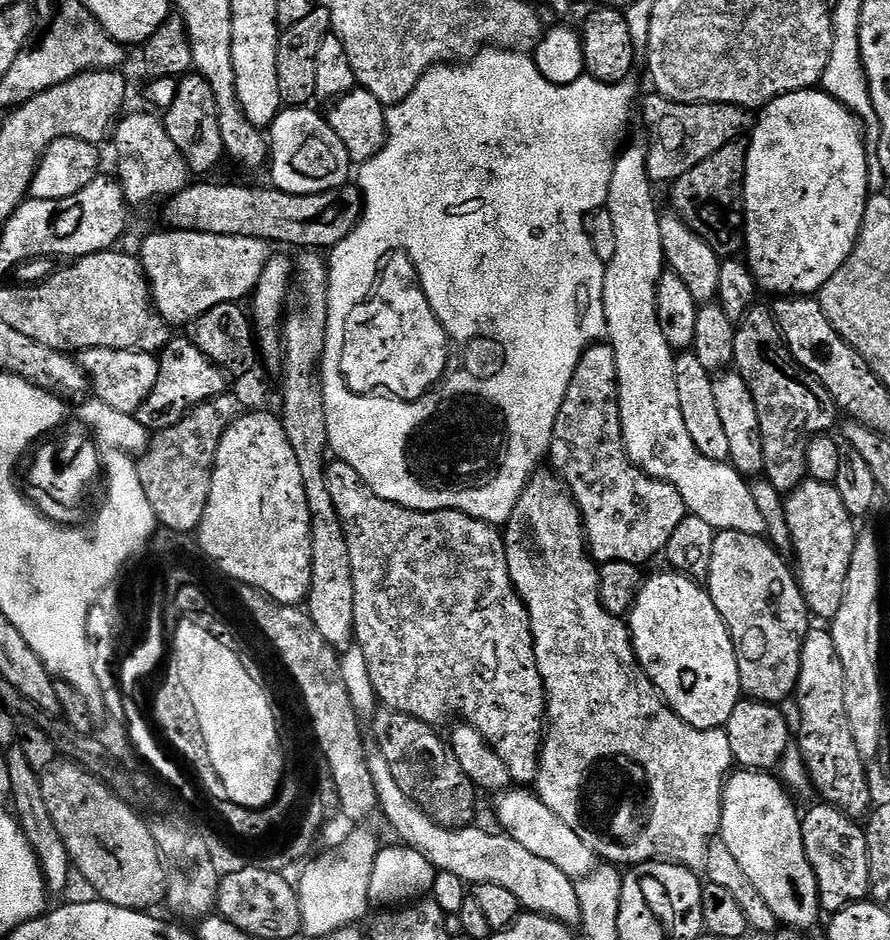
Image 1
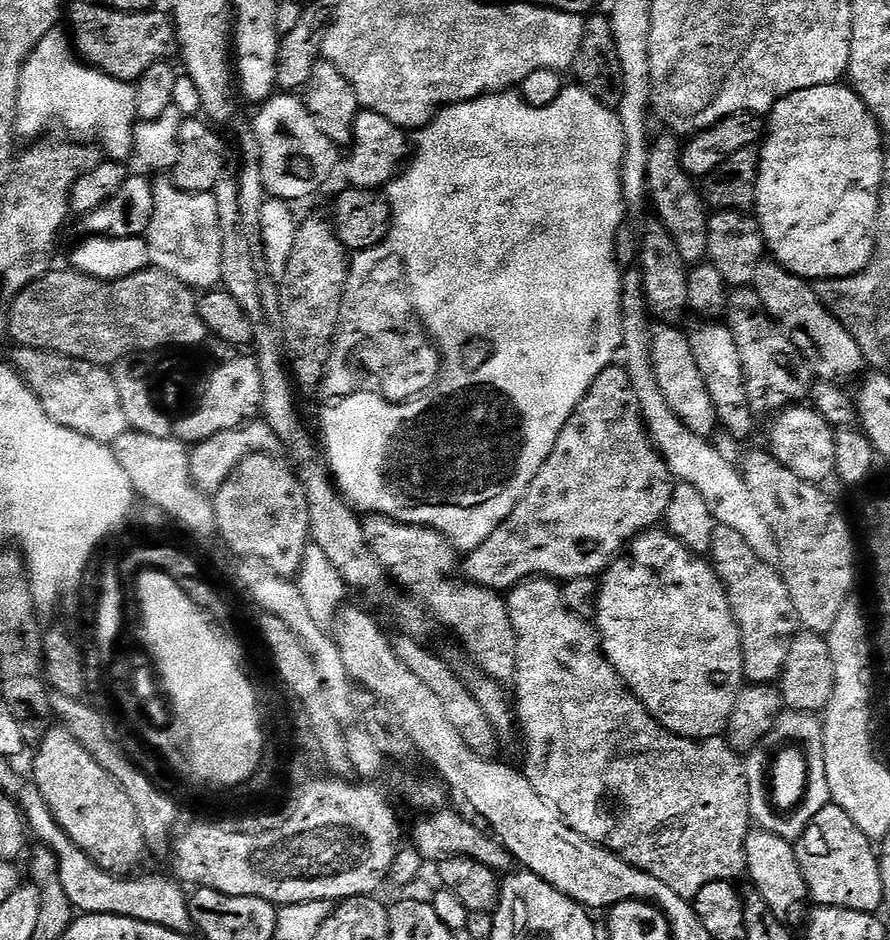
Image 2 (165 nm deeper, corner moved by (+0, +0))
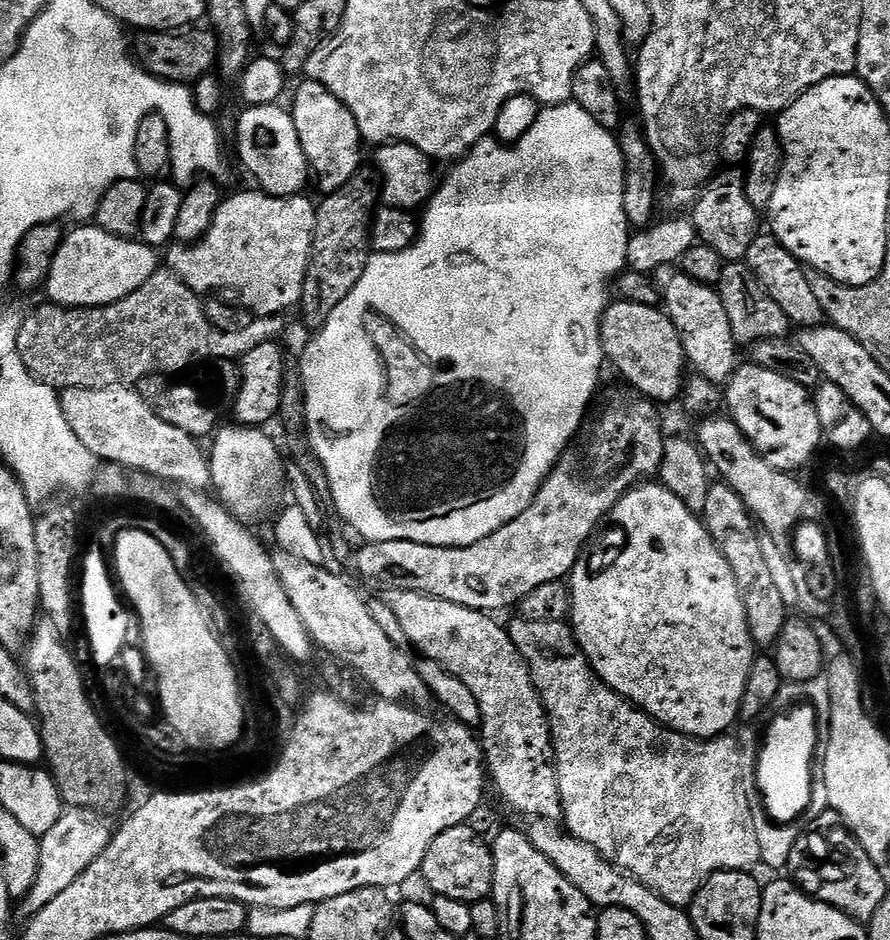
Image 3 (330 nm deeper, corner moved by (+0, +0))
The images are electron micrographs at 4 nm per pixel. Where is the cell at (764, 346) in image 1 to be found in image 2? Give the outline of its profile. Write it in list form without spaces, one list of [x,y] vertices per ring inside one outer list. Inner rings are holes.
[[[752,287],[732,288],[729,291],[726,323],[730,334],[734,334],[734,342],[738,342],[738,355],[742,358],[744,381],[753,412],[775,414],[789,406],[799,405],[811,397],[814,383],[812,368],[796,351],[794,342],[784,333],[783,328],[768,315],[768,311],[762,306],[762,298],[758,298],[758,294]]]

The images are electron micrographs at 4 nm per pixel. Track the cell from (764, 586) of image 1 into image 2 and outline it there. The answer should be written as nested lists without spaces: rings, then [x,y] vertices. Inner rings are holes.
[[[718,526],[714,530],[710,563],[716,570],[716,577],[724,586],[724,593],[728,596],[728,605],[732,607],[732,617],[740,626],[740,649],[744,655],[744,678],[753,684],[771,684],[779,681],[784,673],[788,651],[792,645],[792,637],[798,631],[798,621],[794,602],[790,602],[790,590],[786,586],[783,576],[773,565],[767,564],[762,557],[738,534],[738,530]]]

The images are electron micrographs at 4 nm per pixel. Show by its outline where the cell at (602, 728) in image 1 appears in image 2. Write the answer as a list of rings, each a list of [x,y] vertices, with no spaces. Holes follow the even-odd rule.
[[[533,578],[523,580],[507,593],[506,603],[512,625],[516,631],[516,678],[514,681],[514,707],[518,717],[519,727],[522,729],[522,740],[528,743],[528,761],[522,764],[522,771],[528,777],[530,786],[538,790],[538,794],[547,804],[555,808],[556,813],[569,824],[578,834],[588,840],[607,848],[608,851],[621,856],[627,864],[641,868],[643,872],[654,874],[674,894],[689,902],[695,900],[698,890],[706,886],[706,882],[715,880],[735,881],[736,876],[745,875],[748,863],[746,862],[746,838],[754,821],[750,810],[750,790],[748,789],[748,772],[746,764],[724,738],[711,740],[688,740],[684,736],[676,736],[665,730],[642,706],[640,699],[625,686],[624,680],[610,666],[604,656],[604,649],[600,646],[599,635],[585,617],[574,614],[564,601],[561,585],[552,578]]]

